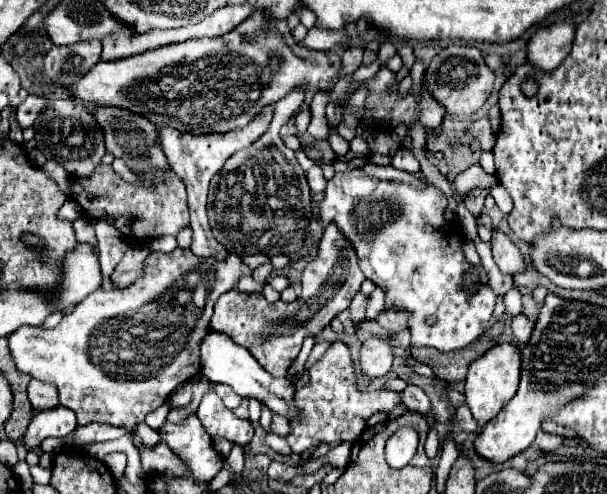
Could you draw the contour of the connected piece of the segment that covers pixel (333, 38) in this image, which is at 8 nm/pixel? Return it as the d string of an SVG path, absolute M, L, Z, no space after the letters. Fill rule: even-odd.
M311 28L311 32L299 44L307 46L307 48L315 48L315 50L331 50L339 42L347 44L343 30L341 32L325 32L325 30L319 30L319 28Z

